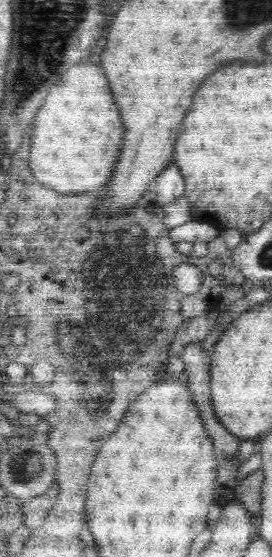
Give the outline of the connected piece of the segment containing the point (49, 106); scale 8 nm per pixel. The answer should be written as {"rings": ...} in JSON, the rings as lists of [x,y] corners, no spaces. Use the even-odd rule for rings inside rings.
{"rings":[[[82,62],[72,66],[46,96],[42,108],[36,114],[34,130],[30,130],[31,147],[29,148],[29,159],[33,177],[43,185],[52,187],[60,194],[79,195],[82,192],[100,192],[114,168],[116,156],[120,152],[124,126],[120,122],[118,108],[112,100],[108,80],[104,76],[104,70],[96,66],[94,62]]]}

